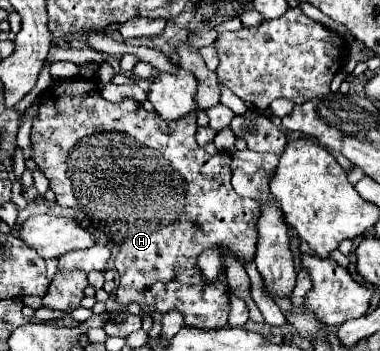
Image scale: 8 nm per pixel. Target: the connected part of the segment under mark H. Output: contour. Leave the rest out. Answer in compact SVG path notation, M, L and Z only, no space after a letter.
M63 78L55 80L41 96L39 96L39 114L33 120L31 128L31 142L33 142L33 160L41 168L41 172L49 178L49 186L57 196L59 206L63 208L75 208L83 212L91 226L103 232L111 242L117 244L117 258L115 258L115 270L119 272L119 288L117 288L117 302L127 306L129 302L139 302L139 304L155 304L161 312L167 312L171 308L177 308L185 316L187 326L199 326L199 328L223 328L227 326L227 316L229 316L229 296L227 296L227 284L225 284L225 274L217 280L217 284L207 284L201 276L201 270L197 266L197 258L201 250L205 248L221 248L227 246L241 262L253 260L255 256L255 244L257 244L257 228L255 222L259 218L259 202L251 198L243 198L235 194L231 186L231 156L229 154L215 154L209 156L197 142L195 142L195 114L189 114L177 122L167 122L159 118L159 114L147 112L137 100L133 98L123 98L121 102L109 102L101 96L99 84L93 78Z

